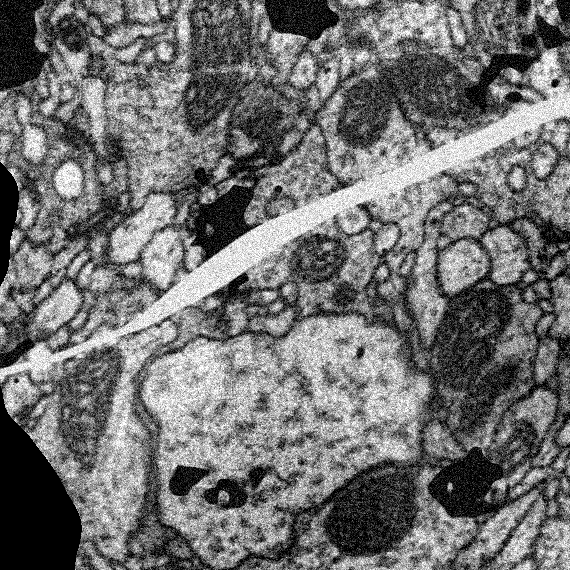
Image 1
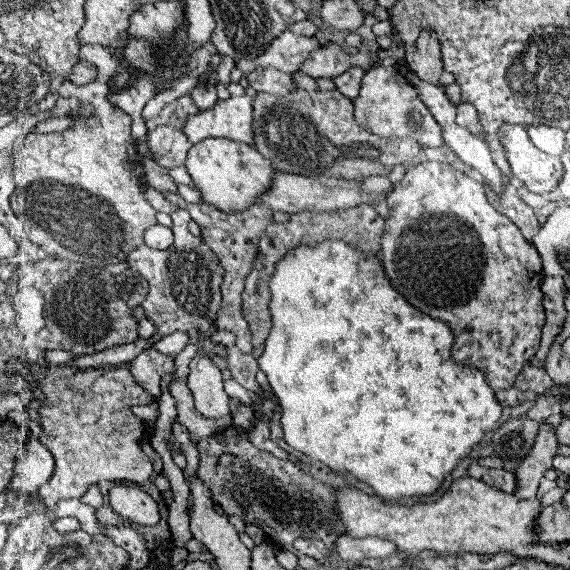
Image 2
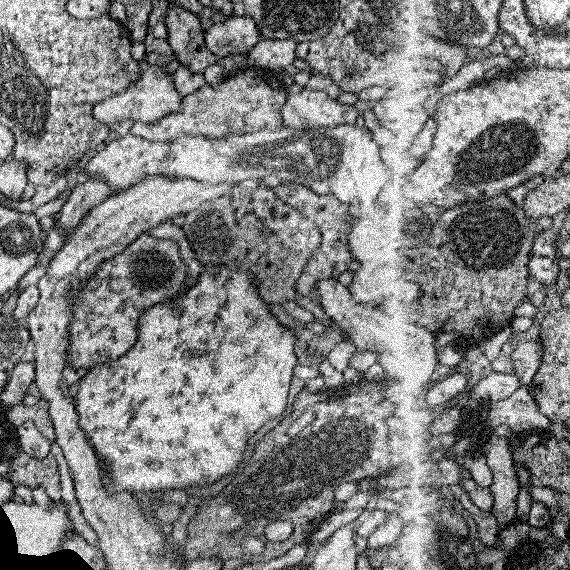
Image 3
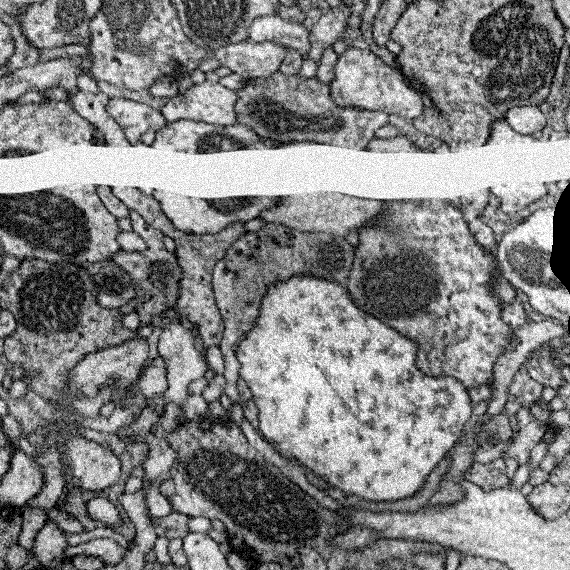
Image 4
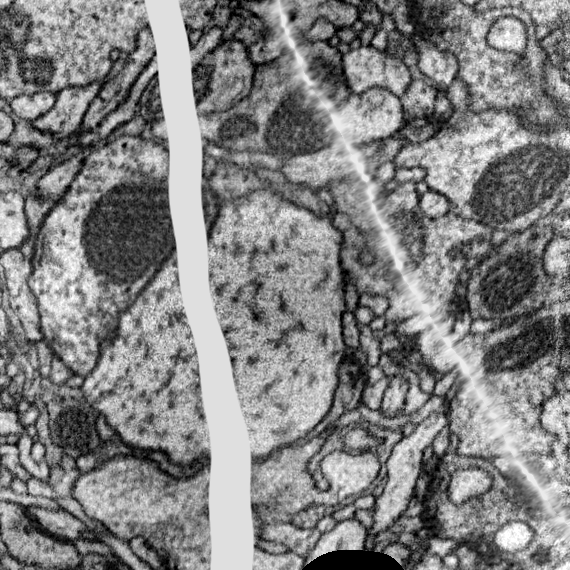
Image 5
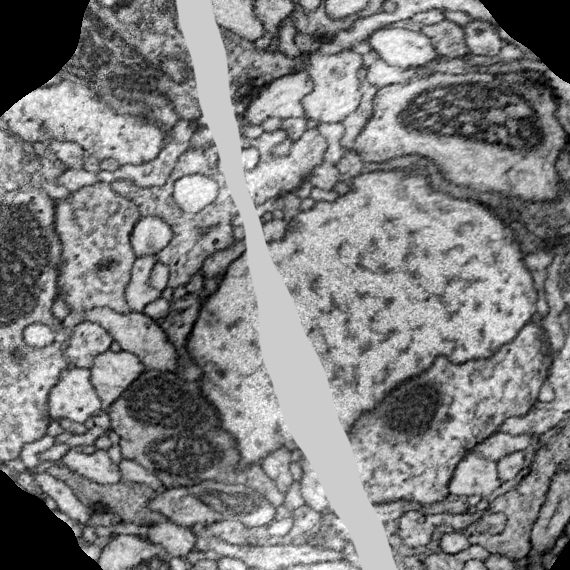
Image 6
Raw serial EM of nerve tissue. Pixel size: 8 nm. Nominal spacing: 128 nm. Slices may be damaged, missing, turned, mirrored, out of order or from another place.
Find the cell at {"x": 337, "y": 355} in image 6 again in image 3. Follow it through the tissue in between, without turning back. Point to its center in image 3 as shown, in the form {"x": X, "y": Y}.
{"x": 211, "y": 367}

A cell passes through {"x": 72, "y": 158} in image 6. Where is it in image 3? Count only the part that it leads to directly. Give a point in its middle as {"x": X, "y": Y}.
{"x": 546, "y": 270}

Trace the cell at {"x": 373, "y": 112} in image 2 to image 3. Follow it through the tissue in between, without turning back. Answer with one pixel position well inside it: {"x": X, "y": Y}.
{"x": 154, "y": 97}

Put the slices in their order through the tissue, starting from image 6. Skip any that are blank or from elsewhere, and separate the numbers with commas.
6, 1, 5, 2, 4, 3

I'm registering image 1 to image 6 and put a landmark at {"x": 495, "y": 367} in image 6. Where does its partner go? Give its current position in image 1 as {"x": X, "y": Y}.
{"x": 293, "y": 563}

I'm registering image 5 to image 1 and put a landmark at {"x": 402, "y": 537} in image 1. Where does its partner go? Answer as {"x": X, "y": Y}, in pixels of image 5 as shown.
{"x": 99, "y": 200}

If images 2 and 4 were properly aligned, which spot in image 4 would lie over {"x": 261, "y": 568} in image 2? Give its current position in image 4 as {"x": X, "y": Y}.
{"x": 233, "y": 569}

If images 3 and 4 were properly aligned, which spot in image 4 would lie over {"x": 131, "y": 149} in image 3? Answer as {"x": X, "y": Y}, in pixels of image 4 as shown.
{"x": 398, "y": 138}

